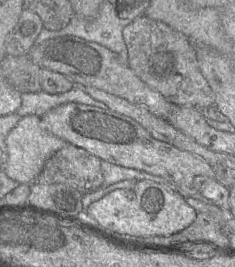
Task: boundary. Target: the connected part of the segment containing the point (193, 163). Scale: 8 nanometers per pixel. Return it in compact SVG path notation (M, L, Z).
M66 103L41 116L44 128L67 144L88 151L102 161L133 168L171 180L184 197L200 197L207 179L215 178L214 167L190 152L156 140L138 122L112 110L80 103Z

